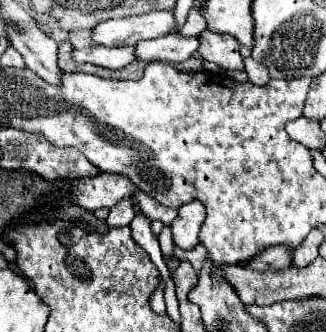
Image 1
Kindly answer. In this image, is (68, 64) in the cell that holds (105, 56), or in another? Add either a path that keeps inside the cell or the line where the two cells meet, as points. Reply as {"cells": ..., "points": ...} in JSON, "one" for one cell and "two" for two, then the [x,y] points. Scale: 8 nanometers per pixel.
{"cells":"two","points":[[75,49],[71,51],[71,59],[73,59],[75,63],[93,64],[107,69],[116,70]]}

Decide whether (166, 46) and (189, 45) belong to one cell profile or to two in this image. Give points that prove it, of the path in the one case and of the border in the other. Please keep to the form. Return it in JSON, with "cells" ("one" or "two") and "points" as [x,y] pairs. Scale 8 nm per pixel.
{"cells":"one","points":[[177,43]]}

